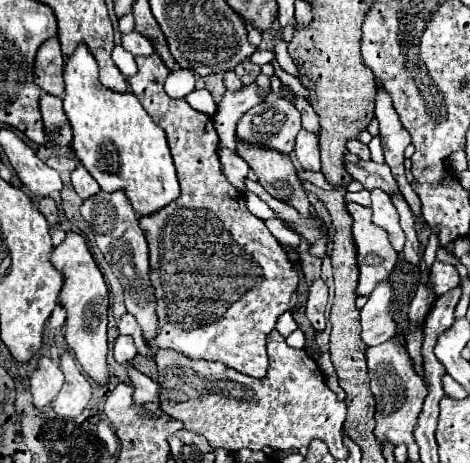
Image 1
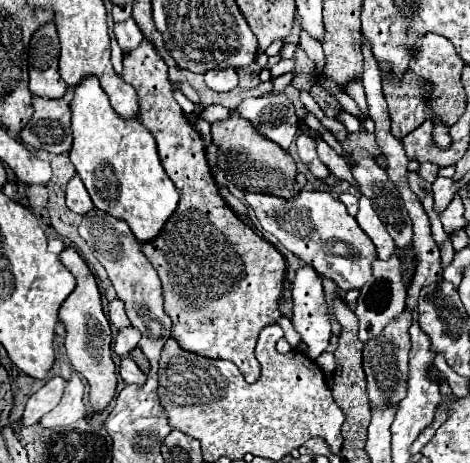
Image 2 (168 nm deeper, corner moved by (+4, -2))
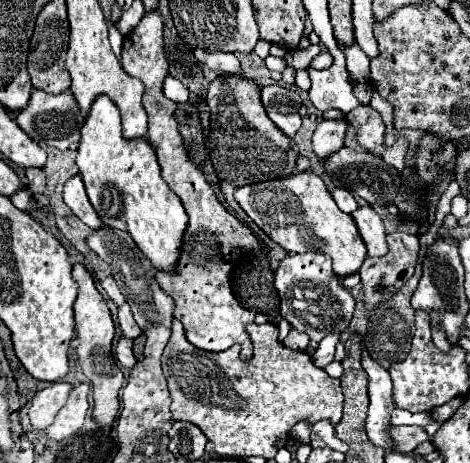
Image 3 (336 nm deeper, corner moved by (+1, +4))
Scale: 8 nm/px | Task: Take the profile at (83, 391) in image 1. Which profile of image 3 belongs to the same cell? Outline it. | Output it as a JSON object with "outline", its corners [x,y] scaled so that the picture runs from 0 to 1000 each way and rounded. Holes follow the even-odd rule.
{"outline":[[[166,829],[153,838],[145,868],[132,877],[132,886],[119,894],[119,907],[98,929],[111,950],[136,950],[174,924],[187,890],[187,842],[187,829]]]}

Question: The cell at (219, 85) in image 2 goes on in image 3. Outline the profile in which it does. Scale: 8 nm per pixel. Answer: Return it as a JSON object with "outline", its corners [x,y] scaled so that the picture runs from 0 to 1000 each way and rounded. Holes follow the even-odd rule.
{"outline":[[[417,104],[411,114],[423,136],[438,138],[451,151],[472,151],[472,156],[489,156],[489,160],[511,156],[511,134],[494,112],[472,112],[472,108],[445,112]]]}

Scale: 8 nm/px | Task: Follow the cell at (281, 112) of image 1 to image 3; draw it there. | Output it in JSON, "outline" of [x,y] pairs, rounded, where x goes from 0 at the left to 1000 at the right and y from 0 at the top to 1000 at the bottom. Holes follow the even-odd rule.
{"outline":[[[579,181],[579,186],[562,186],[557,190],[557,220],[562,220],[562,233],[574,251],[574,259],[609,289],[609,294],[626,294],[643,268],[638,259],[638,229],[643,229],[643,216],[638,216],[638,203],[609,190],[609,186],[596,186],[596,181]]]}

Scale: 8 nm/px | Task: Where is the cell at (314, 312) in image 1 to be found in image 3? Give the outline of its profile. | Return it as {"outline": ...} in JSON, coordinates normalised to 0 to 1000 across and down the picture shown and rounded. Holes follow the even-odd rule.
{"outline":[[[655,544],[655,549],[613,549],[591,579],[583,583],[583,618],[596,639],[596,678],[613,691],[634,717],[681,717],[681,734],[711,717],[732,717],[753,678],[753,639],[723,618],[711,583],[706,562],[685,544]],[[711,600],[711,635],[702,626]]]}

